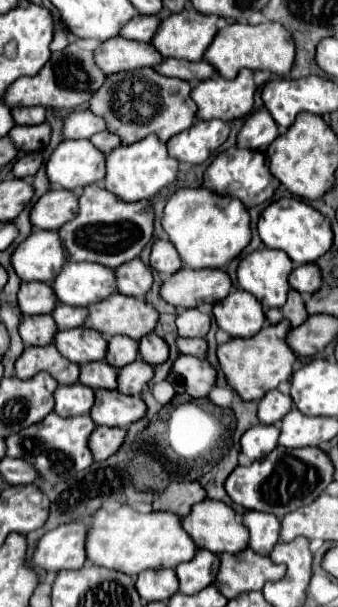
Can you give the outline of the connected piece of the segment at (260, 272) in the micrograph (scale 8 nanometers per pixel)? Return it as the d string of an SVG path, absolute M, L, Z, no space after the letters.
M259 249L247 255L237 269L239 287L253 293L265 309L281 307L287 299L287 277L293 261L279 249Z

